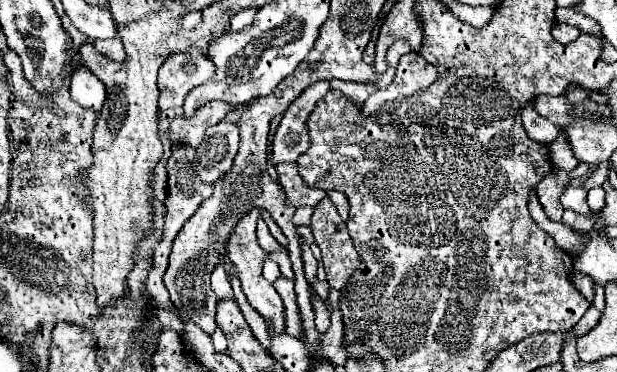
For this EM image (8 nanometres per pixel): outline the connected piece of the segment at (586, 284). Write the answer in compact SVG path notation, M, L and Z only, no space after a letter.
M573 272L573 274L571 274L571 282L573 282L573 286L575 286L589 302L593 300L593 280L591 280L589 276L579 274L579 272Z

